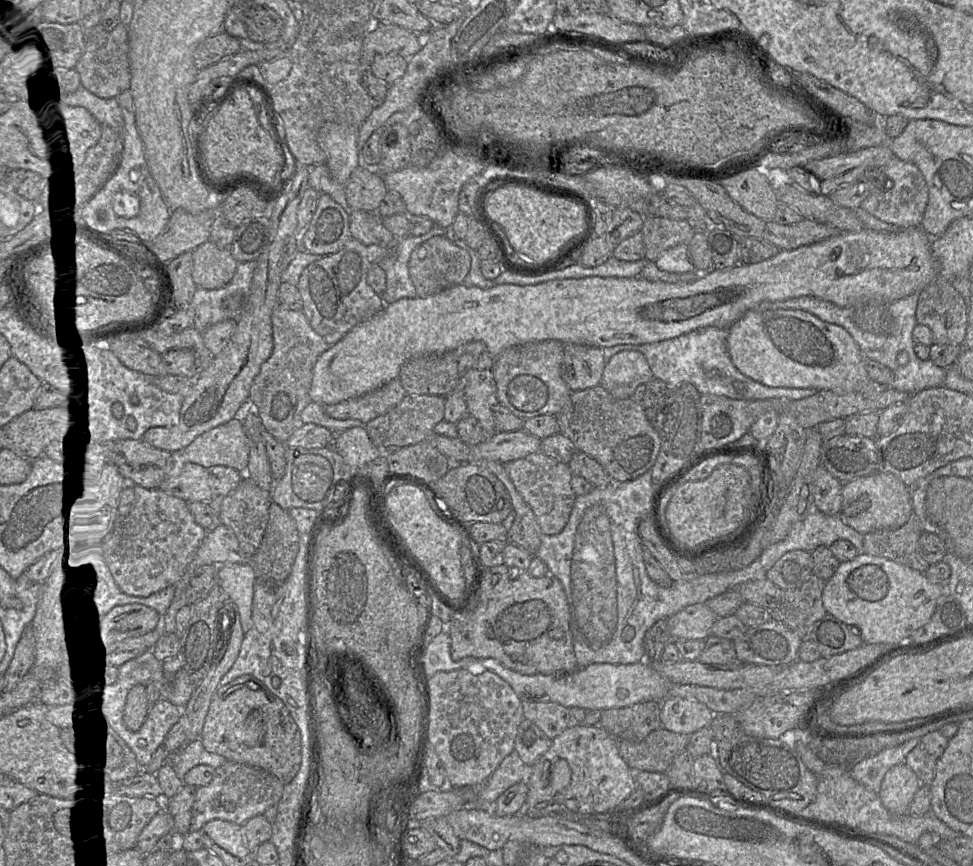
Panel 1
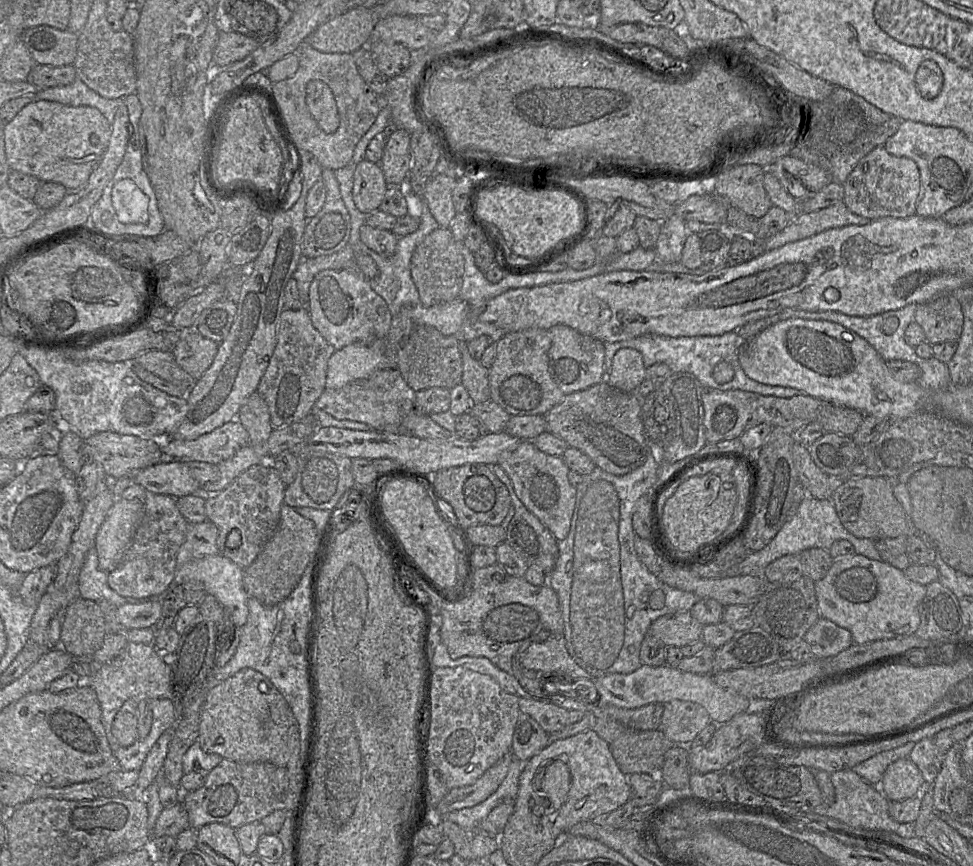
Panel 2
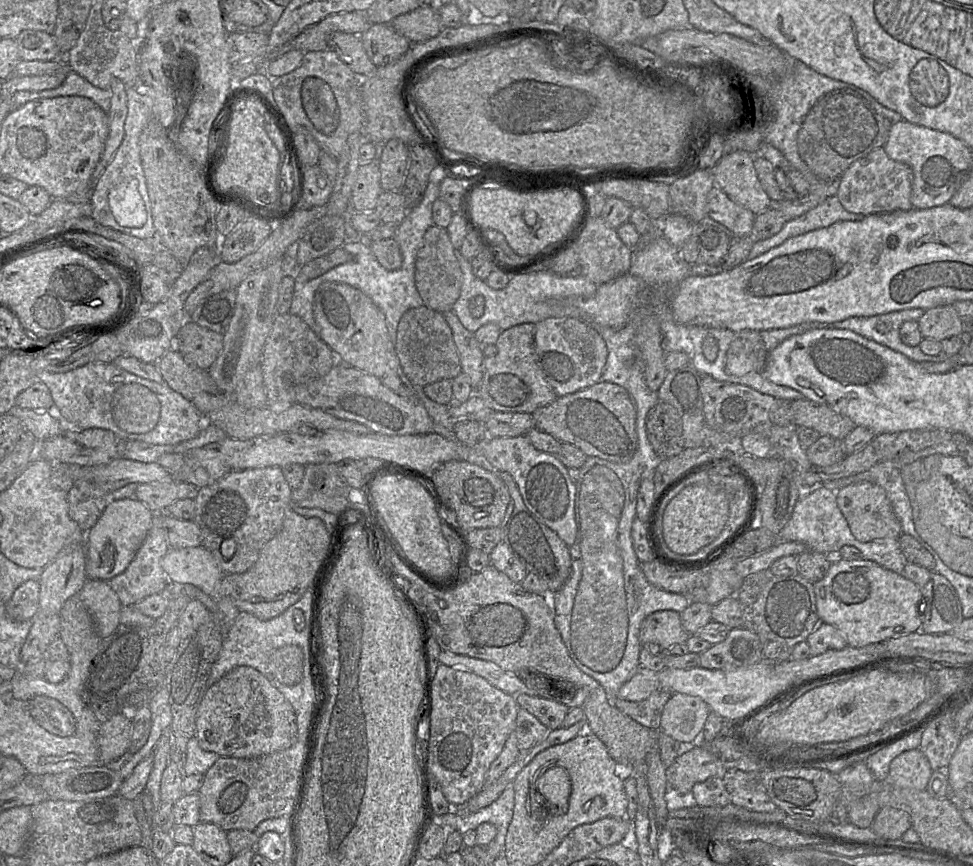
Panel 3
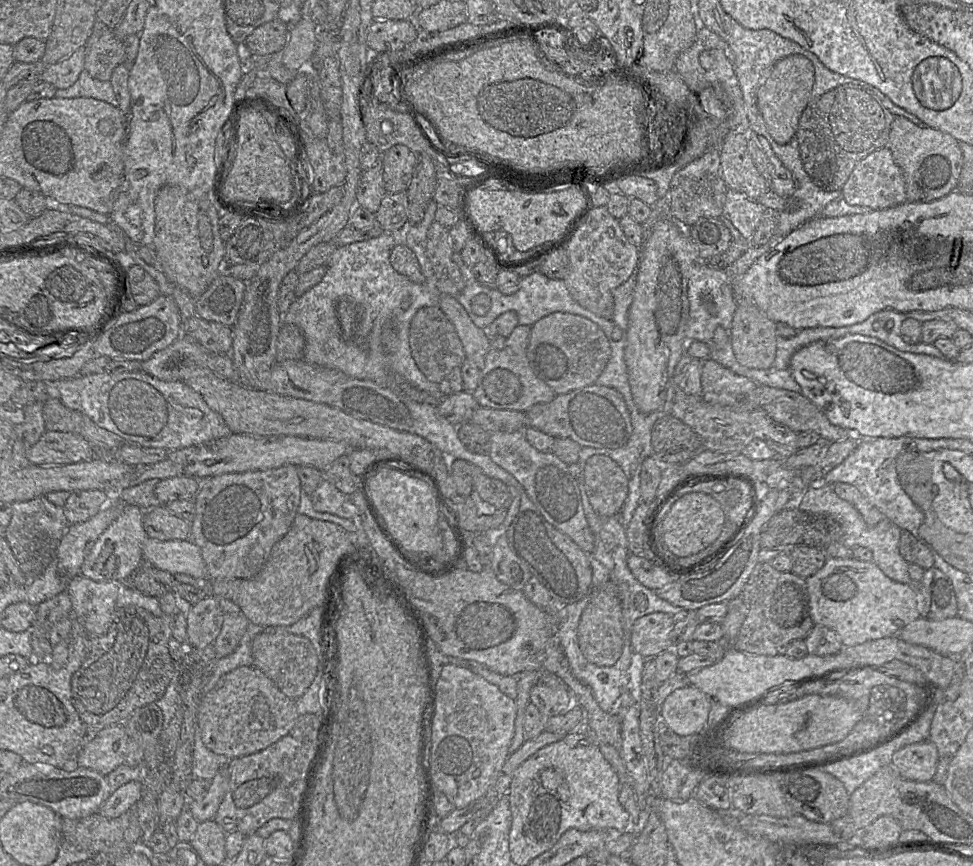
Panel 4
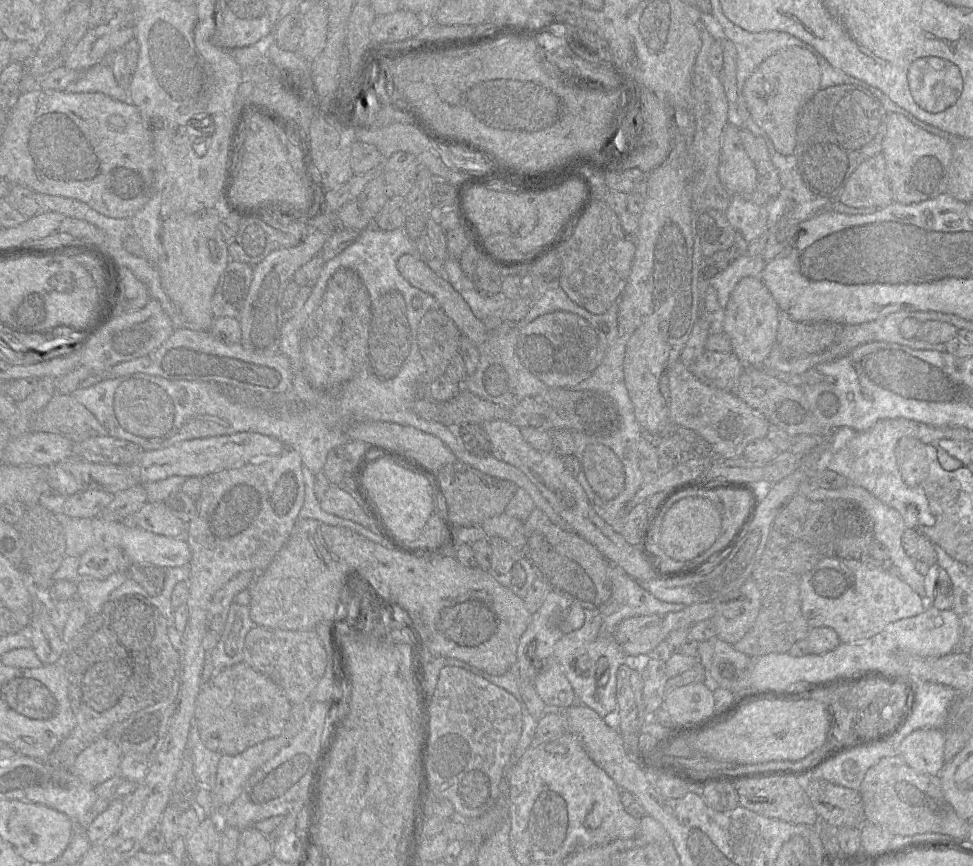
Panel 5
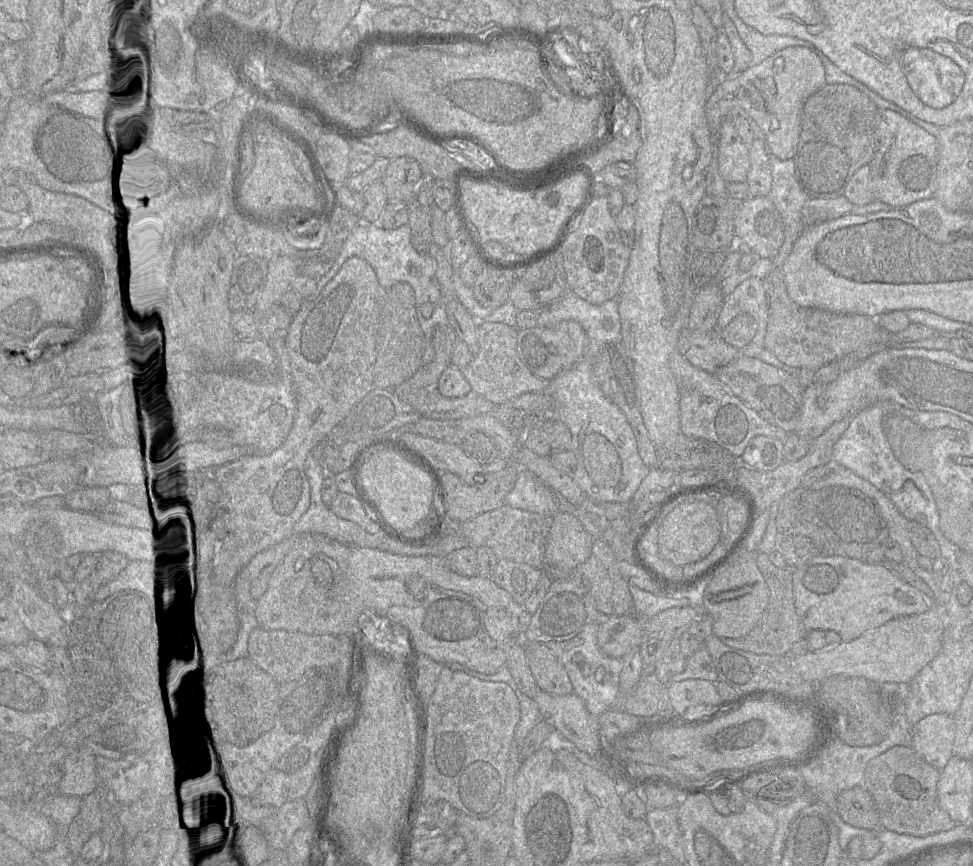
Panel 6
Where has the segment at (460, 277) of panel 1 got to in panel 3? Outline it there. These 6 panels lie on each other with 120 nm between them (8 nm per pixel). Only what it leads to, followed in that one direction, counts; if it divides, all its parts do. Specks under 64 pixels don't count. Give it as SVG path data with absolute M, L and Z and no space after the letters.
M432 225L425 233L415 263L415 283L427 307L446 313L460 296L462 271L446 228Z

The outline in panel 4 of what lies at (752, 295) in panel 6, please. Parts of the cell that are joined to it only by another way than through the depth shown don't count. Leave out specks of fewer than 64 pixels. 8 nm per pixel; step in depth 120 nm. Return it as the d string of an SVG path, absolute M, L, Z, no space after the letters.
M738 301L730 328L730 341L739 364L767 369L776 353L775 322L748 301Z

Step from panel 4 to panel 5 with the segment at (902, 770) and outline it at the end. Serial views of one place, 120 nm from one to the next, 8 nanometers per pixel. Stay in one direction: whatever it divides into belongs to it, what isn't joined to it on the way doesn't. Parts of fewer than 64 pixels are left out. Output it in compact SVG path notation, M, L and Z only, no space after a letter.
M918 729L899 746L906 763L922 774L938 775L945 765L945 729Z

